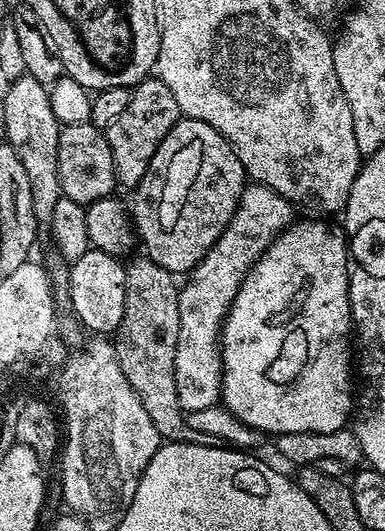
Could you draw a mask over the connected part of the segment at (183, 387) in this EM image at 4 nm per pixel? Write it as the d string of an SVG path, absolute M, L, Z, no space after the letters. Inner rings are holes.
M257 182L244 186L241 201L229 221L229 225L217 237L217 241L205 253L205 257L186 276L187 284L180 286L180 333L177 336L175 381L177 397L184 412L197 409L209 409L220 402L223 389L223 358L219 355L219 333L223 329L223 318L231 308L231 302L237 297L237 289L241 289L243 279L251 267L267 251L267 247L293 222L293 205L285 197L281 197L273 189L263 187Z

